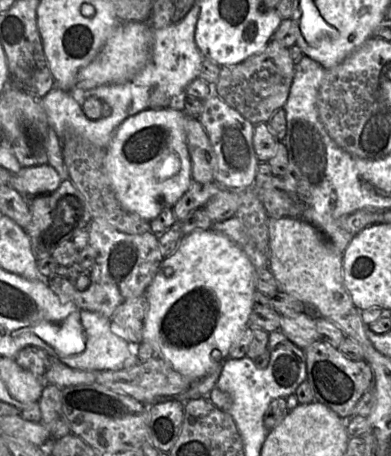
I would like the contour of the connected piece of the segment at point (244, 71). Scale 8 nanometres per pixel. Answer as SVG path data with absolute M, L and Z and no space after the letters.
M272 39L260 53L242 63L220 67L220 75L213 86L213 92L253 125L267 123L277 110L283 109L294 72L295 64L289 49Z

